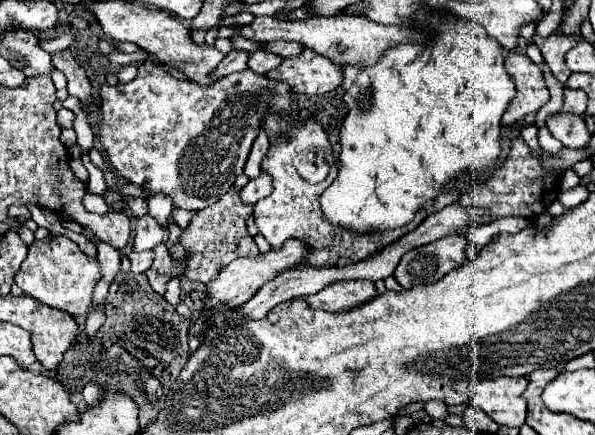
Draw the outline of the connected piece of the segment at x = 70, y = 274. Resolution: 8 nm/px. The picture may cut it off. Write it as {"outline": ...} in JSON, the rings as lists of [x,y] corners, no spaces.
{"outline":[[[70,238],[62,242],[42,240],[34,242],[28,248],[28,256],[16,274],[16,286],[22,288],[24,294],[40,300],[42,304],[64,310],[72,316],[82,316],[92,304],[92,294],[100,278],[102,272],[98,266],[98,258],[88,258]]]}

